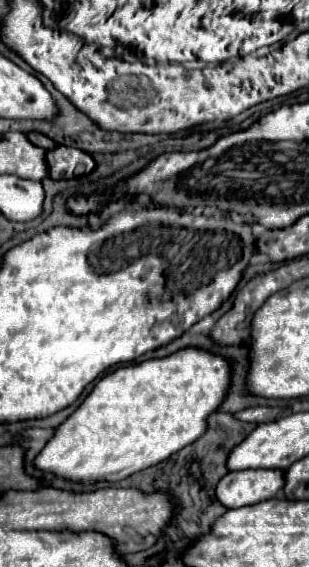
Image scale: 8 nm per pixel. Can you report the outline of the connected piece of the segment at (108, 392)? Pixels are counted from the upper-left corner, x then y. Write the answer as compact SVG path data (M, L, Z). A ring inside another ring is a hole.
M199 346L181 348L165 358L151 358L137 364L119 366L115 372L103 376L91 394L81 402L81 406L61 426L57 426L55 436L37 456L35 466L41 472L53 472L75 482L117 482L143 468L159 464L207 432L207 418L215 414L227 398L231 374L231 360Z

